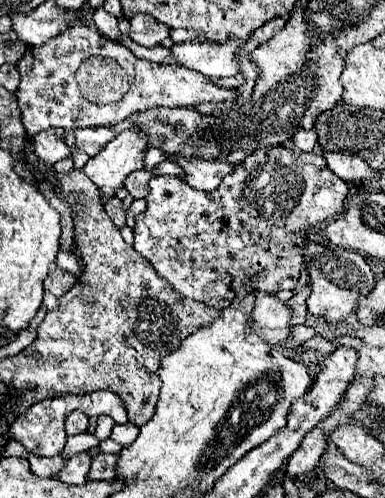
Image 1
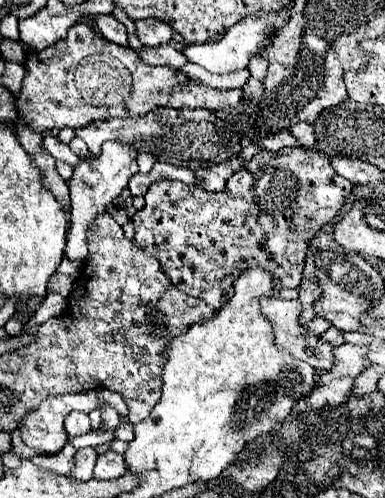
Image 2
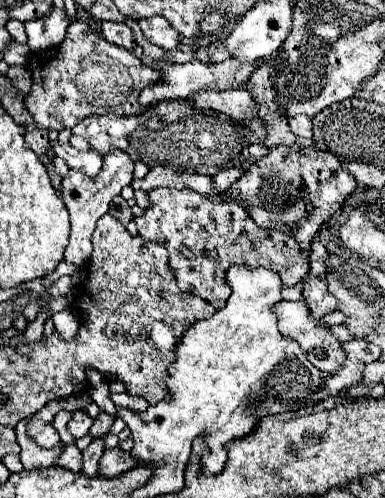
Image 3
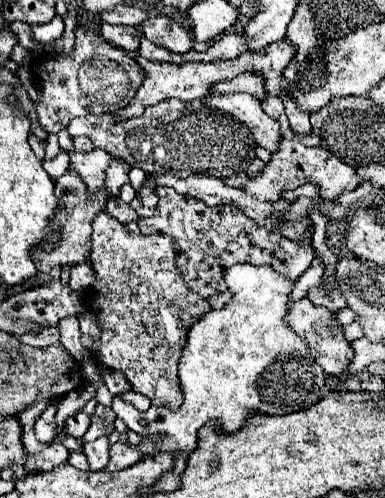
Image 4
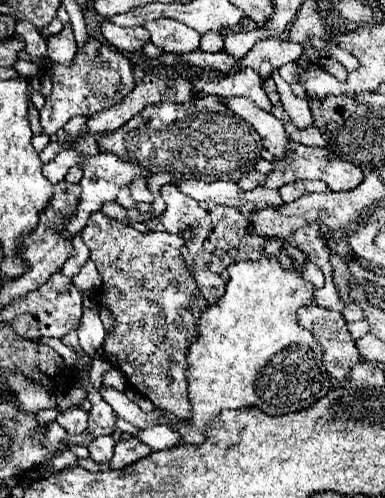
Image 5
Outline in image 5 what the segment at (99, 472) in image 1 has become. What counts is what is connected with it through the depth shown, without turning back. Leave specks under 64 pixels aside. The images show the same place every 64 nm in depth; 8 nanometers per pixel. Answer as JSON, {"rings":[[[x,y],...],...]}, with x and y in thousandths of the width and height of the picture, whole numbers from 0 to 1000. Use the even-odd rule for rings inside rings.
{"rings":[[[353,880],[312,884],[312,888],[301,892],[301,900],[296,900],[296,920],[291,920],[291,928],[286,928],[286,940],[291,940],[291,944],[327,940],[327,936],[348,932],[353,924],[379,920],[390,908],[395,908],[395,904],[390,904],[379,892],[358,888]]]}

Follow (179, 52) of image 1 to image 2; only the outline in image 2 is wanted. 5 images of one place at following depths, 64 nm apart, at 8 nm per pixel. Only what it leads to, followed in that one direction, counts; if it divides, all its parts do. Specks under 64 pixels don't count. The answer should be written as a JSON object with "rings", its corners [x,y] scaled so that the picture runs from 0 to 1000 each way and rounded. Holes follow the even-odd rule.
{"rings":[[[743,20],[727,24],[681,24],[665,36],[639,36],[623,48],[613,48],[597,64],[587,64],[582,76],[571,76],[566,84],[530,84],[530,88],[483,88],[473,92],[473,108],[488,116],[488,124],[504,124],[514,133],[525,133],[530,141],[551,145],[551,149],[597,149],[613,145],[623,137],[644,133],[644,116],[670,108],[681,96],[691,96],[701,88],[706,72],[691,72],[686,64],[701,56],[712,68],[743,48],[738,36]]]}

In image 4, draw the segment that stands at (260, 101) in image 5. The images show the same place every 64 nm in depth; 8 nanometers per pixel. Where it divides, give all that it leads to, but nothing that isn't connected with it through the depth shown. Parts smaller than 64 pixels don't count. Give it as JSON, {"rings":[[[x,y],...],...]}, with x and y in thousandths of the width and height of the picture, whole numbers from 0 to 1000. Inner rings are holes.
{"rings":[[[639,145],[639,149],[623,149],[613,153],[608,161],[597,165],[571,165],[561,169],[545,185],[566,185],[566,189],[592,189],[592,185],[644,185],[665,197],[686,197],[686,169],[681,161],[655,149],[655,145]]]}

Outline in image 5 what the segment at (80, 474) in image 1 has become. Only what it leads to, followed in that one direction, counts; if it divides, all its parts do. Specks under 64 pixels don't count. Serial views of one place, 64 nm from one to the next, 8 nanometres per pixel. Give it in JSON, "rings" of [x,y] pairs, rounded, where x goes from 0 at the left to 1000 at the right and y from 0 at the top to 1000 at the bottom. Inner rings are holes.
{"rings":[[[255,876],[234,896],[229,896],[229,908],[234,908],[234,920],[255,932],[265,928],[286,928],[291,924],[291,908],[296,908],[296,884],[291,876]]]}

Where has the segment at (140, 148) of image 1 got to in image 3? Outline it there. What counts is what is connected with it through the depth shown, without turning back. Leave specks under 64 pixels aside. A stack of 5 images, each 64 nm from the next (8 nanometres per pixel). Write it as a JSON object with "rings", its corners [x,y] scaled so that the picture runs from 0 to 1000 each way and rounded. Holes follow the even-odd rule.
{"rings":[[[286,297],[286,305],[270,313],[270,337],[239,357],[239,353],[218,353],[218,345],[208,341],[182,341],[177,353],[166,353],[161,361],[161,406],[171,410],[177,426],[182,426],[182,486],[166,502],[166,522],[218,534],[229,526],[229,514],[239,506],[239,466],[249,454],[249,442],[260,434],[270,434],[281,426],[281,410],[291,406],[296,394],[312,390],[312,382],[322,373],[332,373],[343,365],[343,345],[348,345],[348,325],[338,321],[338,313],[327,305],[312,305],[306,297]]]}

